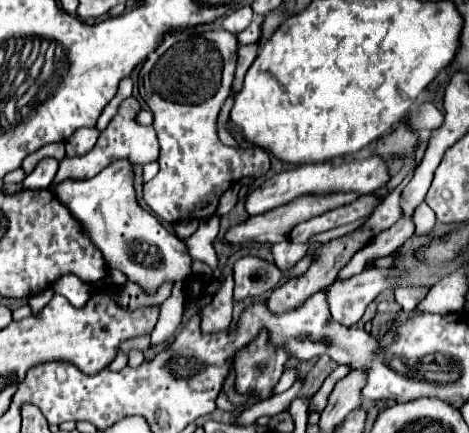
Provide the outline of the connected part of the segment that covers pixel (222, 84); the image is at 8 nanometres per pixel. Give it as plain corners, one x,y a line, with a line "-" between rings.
179,31
167,35
161,47
147,57
139,73
139,93
153,111
153,127
161,145
159,153
159,173
145,183
143,199
151,211
167,221
179,223
183,219
205,221
215,215
219,195
237,181
251,177
259,179
269,171
269,155
257,147
229,147
217,137
217,113
227,99
237,67
237,39
235,35
219,31

